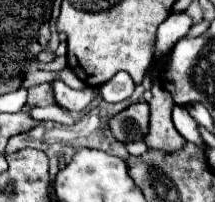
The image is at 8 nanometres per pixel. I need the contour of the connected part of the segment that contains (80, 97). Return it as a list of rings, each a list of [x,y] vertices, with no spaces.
[[[53,80],[53,100],[57,106],[69,110],[69,112],[83,112],[91,100],[91,90],[73,90],[63,80]]]

